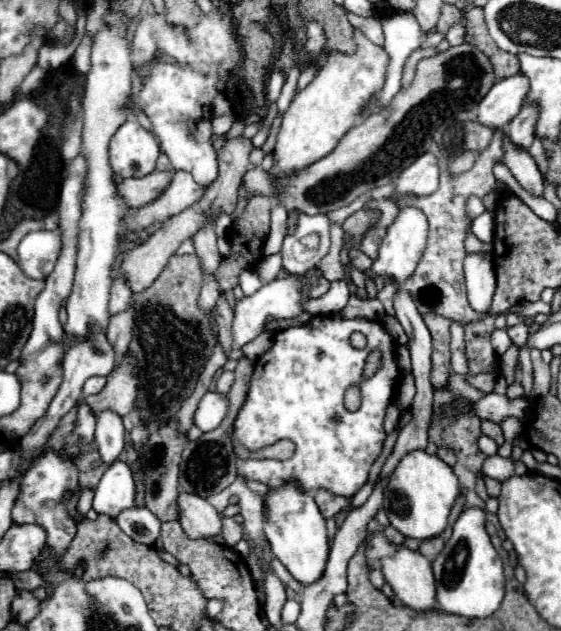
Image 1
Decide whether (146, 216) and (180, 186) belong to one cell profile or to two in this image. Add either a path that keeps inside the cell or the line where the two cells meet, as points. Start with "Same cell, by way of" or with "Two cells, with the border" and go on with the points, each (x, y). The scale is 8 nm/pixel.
Same cell, by way of (163, 202)

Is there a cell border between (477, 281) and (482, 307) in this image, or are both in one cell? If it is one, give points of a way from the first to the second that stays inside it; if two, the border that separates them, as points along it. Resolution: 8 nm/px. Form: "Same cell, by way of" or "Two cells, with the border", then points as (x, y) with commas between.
Same cell, by way of (480, 294)

